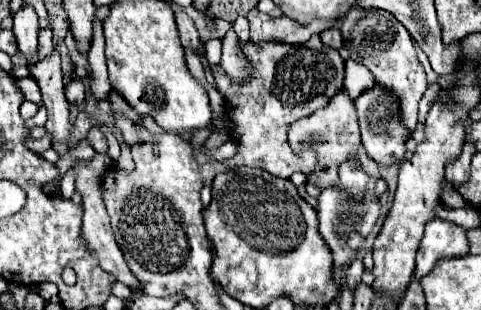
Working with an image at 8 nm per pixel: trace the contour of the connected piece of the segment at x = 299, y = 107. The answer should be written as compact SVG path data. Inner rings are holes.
M240 18L234 22L234 30L238 38L246 44L244 54L256 68L256 76L248 84L230 82L220 66L212 66L212 74L216 78L218 92L226 98L228 118L234 122L232 136L238 140L240 150L234 158L226 160L228 168L234 166L256 166L272 176L288 178L292 172L312 172L317 162L314 150L305 150L295 154L288 144L286 132L290 122L310 116L314 110L324 108L332 96L342 90L344 82L344 60L338 50L328 48L320 42L320 36L312 36L304 44L288 46L288 44L264 44L264 48L256 48L248 38L248 20Z

